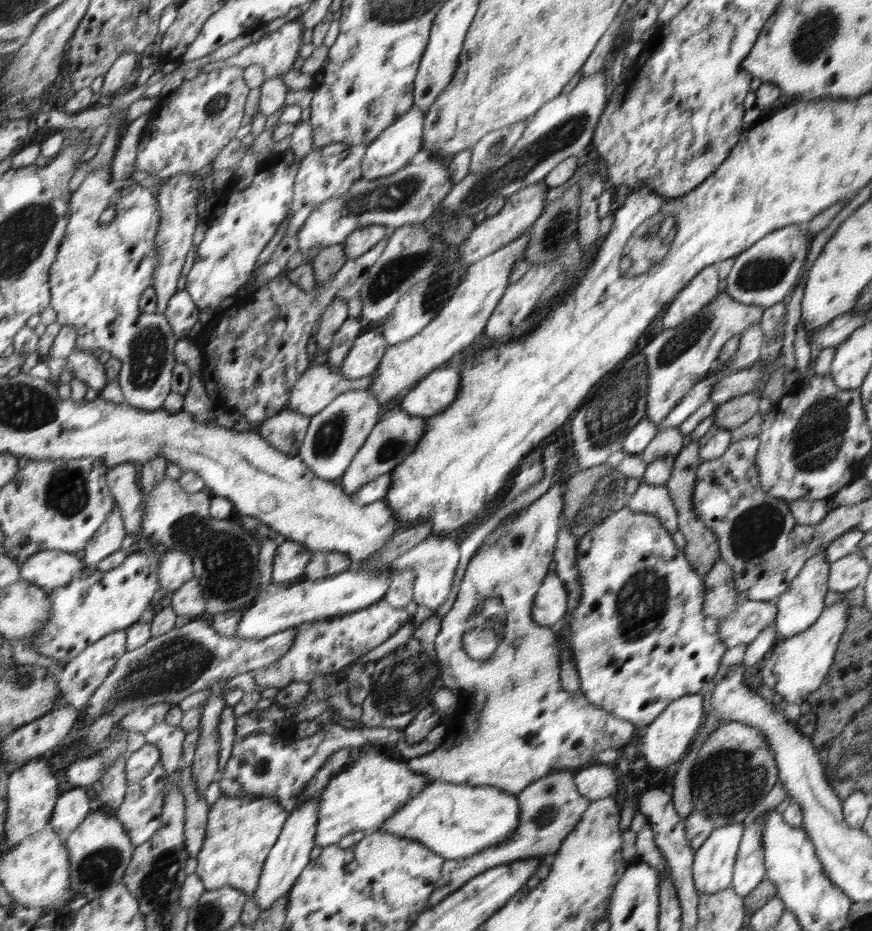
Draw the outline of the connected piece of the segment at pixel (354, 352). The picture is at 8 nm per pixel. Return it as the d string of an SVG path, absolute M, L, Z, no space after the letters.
M377 331L362 332L354 341L342 363L341 373L344 378L355 379L372 375L379 368L380 361L387 352L382 333Z

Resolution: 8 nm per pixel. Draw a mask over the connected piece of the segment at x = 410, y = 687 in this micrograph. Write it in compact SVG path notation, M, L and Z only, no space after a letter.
M411 637L407 643L374 662L376 668L372 673L372 690L361 705L362 726L404 730L433 700L432 688L441 674L440 664L436 659L434 644L430 638L418 640Z

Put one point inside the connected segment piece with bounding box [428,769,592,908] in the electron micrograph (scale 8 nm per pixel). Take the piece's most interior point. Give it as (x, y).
(551, 808)

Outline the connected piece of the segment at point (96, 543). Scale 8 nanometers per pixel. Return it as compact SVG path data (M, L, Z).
M118 503L106 524L96 534L95 540L85 549L83 559L87 562L87 566L95 569L95 566L104 562L108 556L122 550L122 542L126 540L128 533L124 513Z

